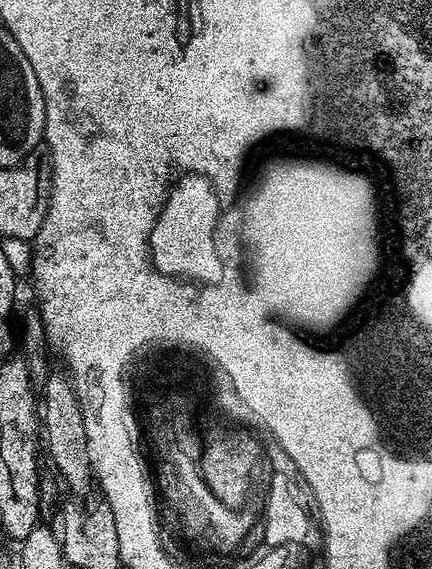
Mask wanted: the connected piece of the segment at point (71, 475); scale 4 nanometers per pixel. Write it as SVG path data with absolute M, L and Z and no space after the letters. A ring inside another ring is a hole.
M50 371L45 379L43 403L39 408L39 420L43 425L43 444L49 447L49 456L59 475L69 488L85 492L94 483L91 454L87 450L87 429L83 427L83 410L68 375ZM45 395L45 396L44 396Z

